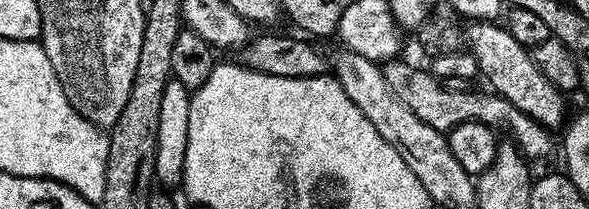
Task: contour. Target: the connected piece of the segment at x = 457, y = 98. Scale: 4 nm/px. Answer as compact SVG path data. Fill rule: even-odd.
M390 60L384 63L385 79L391 92L395 92L395 96L399 96L399 100L403 100L403 104L407 104L407 108L411 108L411 112L415 112L415 116L423 120L423 124L431 124L431 128L448 132L464 122L481 122L484 126L492 126L498 131L509 130L508 137L526 159L545 158L552 152L553 142L549 139L550 131L535 120L531 120L531 116L519 112L515 104L511 104L500 94L492 92L479 94L475 88L455 92L428 69L420 70L409 62L401 61Z

